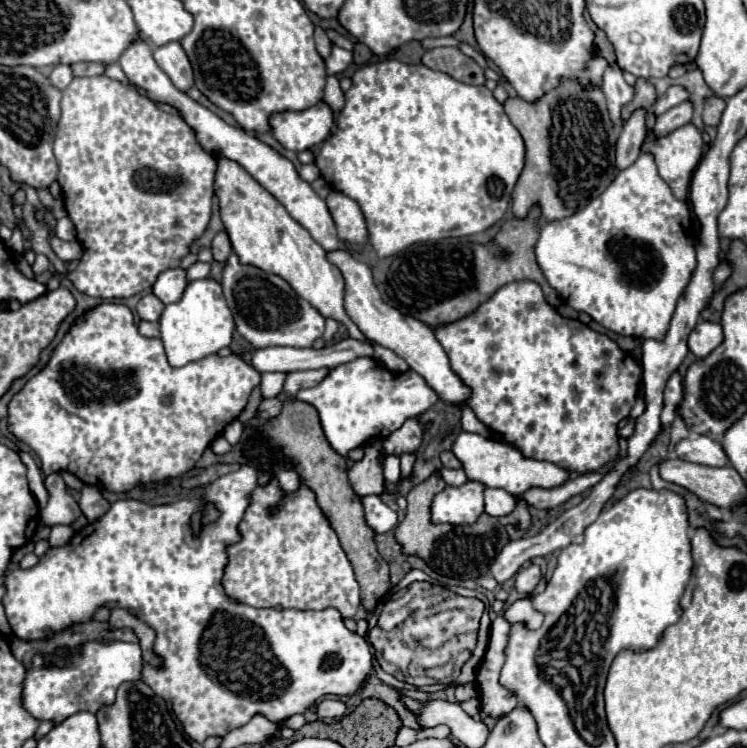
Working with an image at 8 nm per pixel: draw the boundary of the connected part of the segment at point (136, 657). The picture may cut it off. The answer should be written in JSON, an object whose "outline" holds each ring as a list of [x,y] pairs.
{"outline":[[[86,643],[76,657],[70,657],[66,651],[58,651],[58,655],[70,659],[66,669],[46,669],[42,657],[34,657],[34,667],[28,671],[24,681],[24,707],[40,721],[54,719],[60,723],[78,711],[96,713],[102,705],[114,703],[120,683],[140,679],[142,671],[142,651],[138,643]]]}

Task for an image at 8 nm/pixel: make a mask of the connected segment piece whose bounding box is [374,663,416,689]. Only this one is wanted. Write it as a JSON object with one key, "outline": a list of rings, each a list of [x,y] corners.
{"outline":[[[374,663],[374,665],[376,665],[376,667],[374,667],[374,669],[376,669],[376,675],[378,675],[378,677],[380,677],[380,679],[382,679],[384,683],[388,683],[388,685],[392,685],[394,689],[416,689],[416,687],[412,687],[412,685],[408,685],[408,683],[404,683],[404,681],[398,681],[396,677],[392,677],[392,675],[388,675],[388,673],[386,673],[386,671],[384,671],[384,669],[382,669],[380,665],[378,665],[378,663]]]}

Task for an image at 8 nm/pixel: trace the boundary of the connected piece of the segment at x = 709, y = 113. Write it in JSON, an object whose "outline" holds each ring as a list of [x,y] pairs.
{"outline":[[[710,97],[706,101],[706,107],[704,107],[704,113],[702,113],[702,119],[704,119],[704,125],[706,127],[716,127],[720,123],[720,115],[724,113],[724,99],[720,97]]]}

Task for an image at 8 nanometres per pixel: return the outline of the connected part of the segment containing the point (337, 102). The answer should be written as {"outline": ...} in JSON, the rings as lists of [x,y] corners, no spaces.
{"outline":[[[330,75],[330,77],[326,79],[324,101],[326,101],[334,111],[340,111],[340,109],[344,107],[344,93],[342,93],[339,79],[334,77],[334,75]]]}

